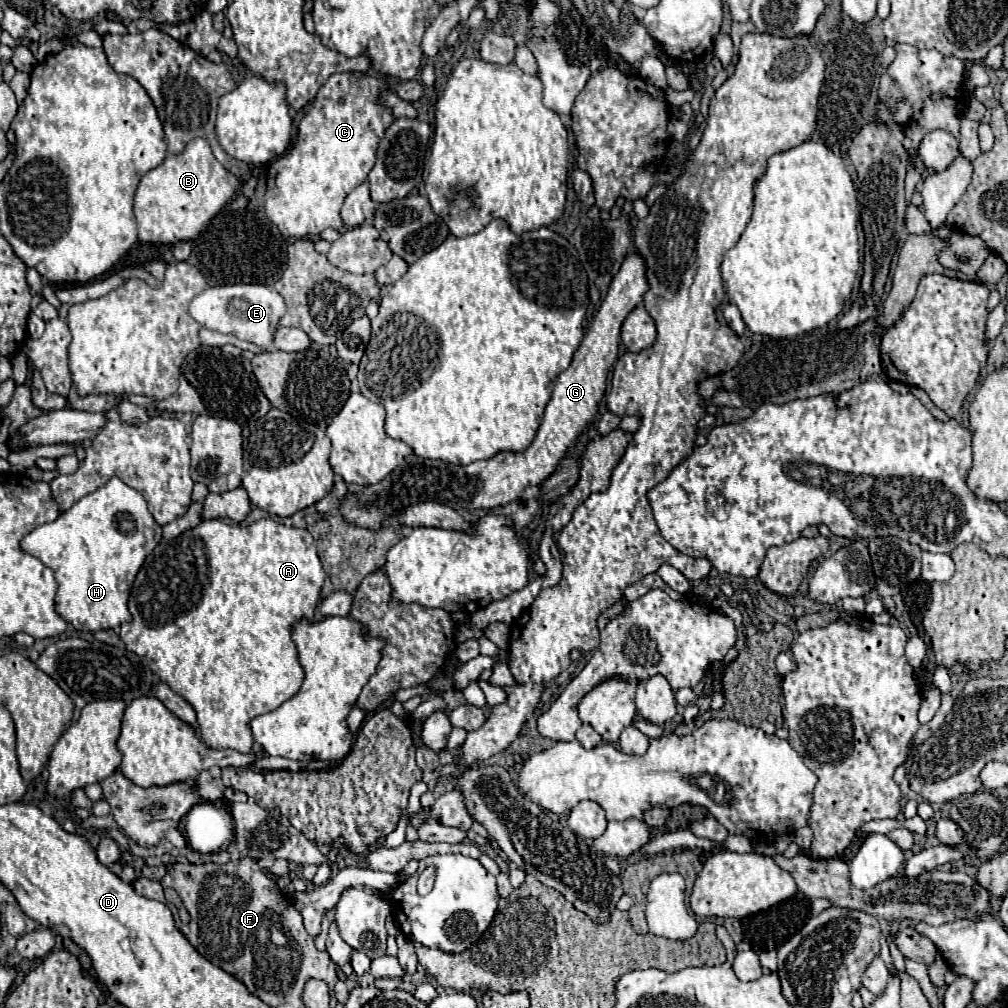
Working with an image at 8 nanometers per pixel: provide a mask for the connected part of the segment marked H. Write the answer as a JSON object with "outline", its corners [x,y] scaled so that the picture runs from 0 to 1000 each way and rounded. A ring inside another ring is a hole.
{"outline":[[[112,473],[96,487],[80,493],[70,505],[63,507],[53,519],[35,523],[29,531],[21,535],[21,545],[55,566],[59,578],[55,604],[66,614],[76,626],[98,626],[118,622],[124,616],[130,616],[126,606],[128,584],[144,557],[144,553],[158,541],[160,521],[154,519],[152,511],[146,505],[146,499],[138,487],[124,481],[118,473]]]}

